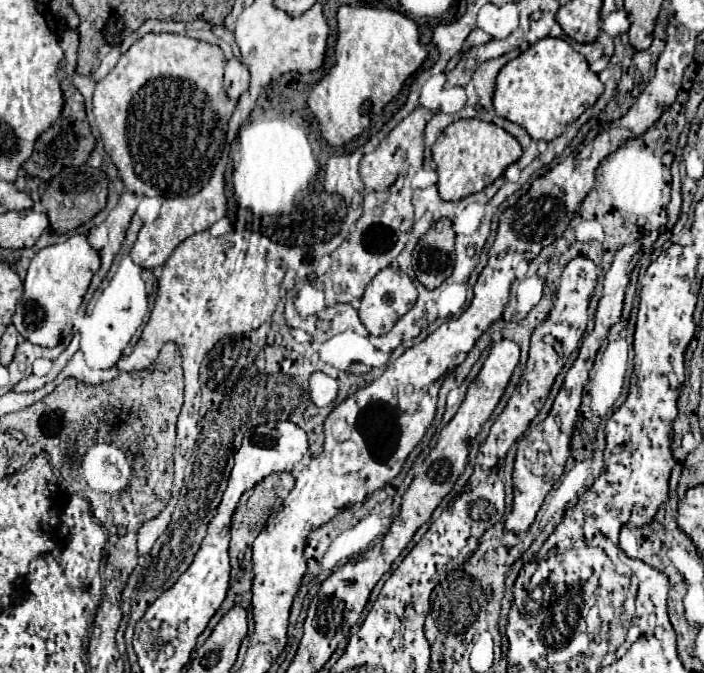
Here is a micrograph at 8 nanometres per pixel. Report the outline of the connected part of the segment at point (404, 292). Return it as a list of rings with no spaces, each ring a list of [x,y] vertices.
[[[389,266],[385,270],[381,270],[373,280],[371,284],[365,288],[365,294],[361,298],[361,308],[359,308],[359,318],[363,322],[363,326],[369,330],[369,334],[373,336],[383,336],[387,334],[393,324],[403,316],[407,314],[417,302],[417,288],[415,284],[411,282],[411,278],[399,270],[397,266]]]

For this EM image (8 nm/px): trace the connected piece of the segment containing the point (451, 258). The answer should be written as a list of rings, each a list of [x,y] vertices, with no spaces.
[[[449,218],[437,220],[417,242],[413,262],[417,262],[415,276],[427,290],[435,290],[451,276],[455,266],[455,232]]]

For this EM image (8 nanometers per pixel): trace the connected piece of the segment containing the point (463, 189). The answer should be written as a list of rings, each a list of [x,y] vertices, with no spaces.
[[[457,120],[443,130],[433,144],[433,160],[439,174],[439,196],[443,200],[461,200],[469,194],[483,190],[503,176],[505,168],[517,162],[521,156],[521,144],[503,128],[483,120]]]

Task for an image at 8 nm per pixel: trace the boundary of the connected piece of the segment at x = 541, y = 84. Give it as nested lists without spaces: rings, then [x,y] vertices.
[[[547,36],[501,68],[493,106],[501,118],[523,126],[533,140],[551,142],[559,138],[587,108],[591,108],[601,94],[603,84],[597,74],[589,70],[587,60],[563,38]]]

